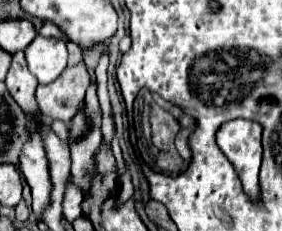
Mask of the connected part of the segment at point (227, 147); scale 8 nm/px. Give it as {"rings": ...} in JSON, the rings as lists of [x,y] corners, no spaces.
{"rings":[[[248,119],[226,121],[216,133],[216,143],[220,151],[234,165],[242,181],[242,189],[252,201],[260,201],[260,185],[258,185],[258,169],[262,157],[260,135],[262,127]]]}

